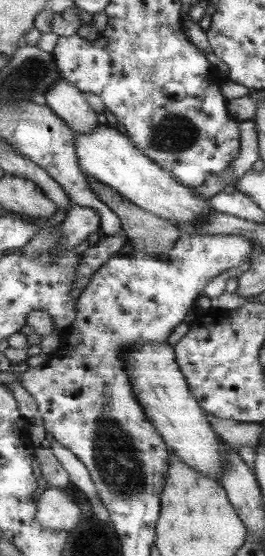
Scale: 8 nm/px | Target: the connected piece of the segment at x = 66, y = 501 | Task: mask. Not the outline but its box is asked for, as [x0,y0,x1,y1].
[38,487,82,530]

